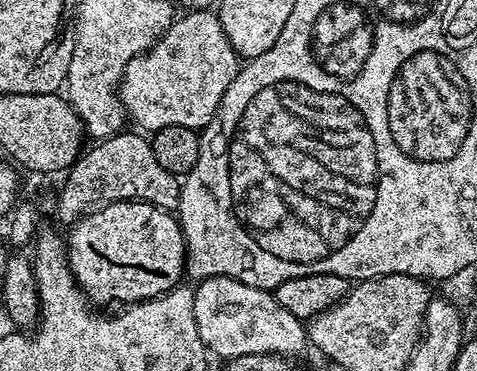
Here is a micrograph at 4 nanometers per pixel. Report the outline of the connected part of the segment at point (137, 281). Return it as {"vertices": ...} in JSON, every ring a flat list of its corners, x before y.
{"vertices":[[109,202,108,205,77,218,69,230,72,231,66,234,68,266,72,269,81,292,88,297,89,303,97,307,108,308,104,306,110,305,112,301,131,304,157,298,167,290,181,285,185,277,186,247,180,223,169,211,151,206,149,202]]}

